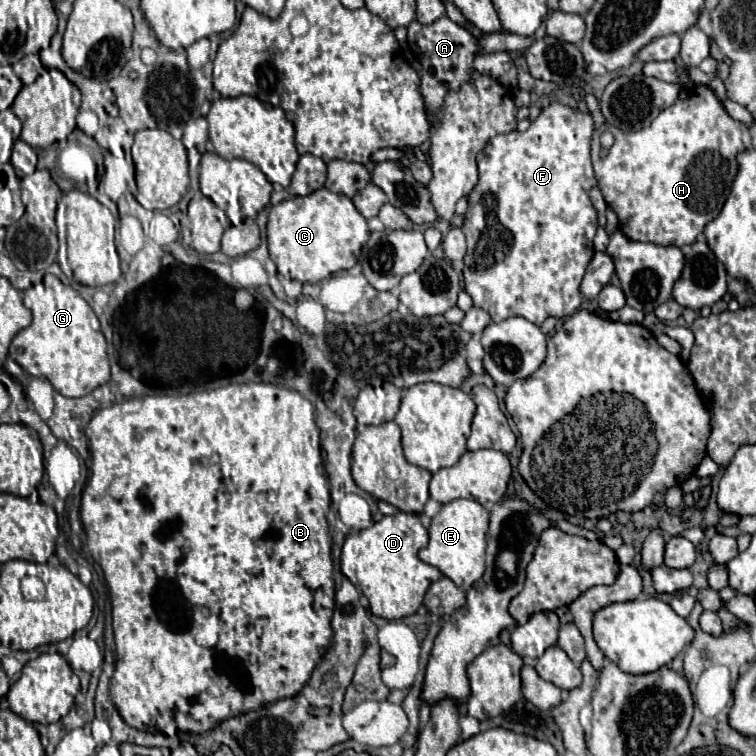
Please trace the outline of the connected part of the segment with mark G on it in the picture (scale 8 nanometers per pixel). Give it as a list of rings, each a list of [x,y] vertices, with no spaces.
[[[46,274],[40,284],[30,286],[24,292],[24,304],[32,312],[32,324],[16,334],[16,338],[10,344],[10,358],[16,360],[21,368],[30,375],[35,375],[35,366],[38,368],[38,374],[48,378],[62,396],[68,398],[80,398],[90,394],[94,388],[106,384],[110,380],[110,362],[106,354],[106,338],[100,330],[100,322],[88,302],[72,288],[62,284],[56,276]]]

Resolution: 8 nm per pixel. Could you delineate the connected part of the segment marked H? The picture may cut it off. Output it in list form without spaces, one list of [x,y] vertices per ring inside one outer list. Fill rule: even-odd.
[[[684,86],[678,100],[662,110],[648,128],[642,128],[638,132],[622,132],[608,124],[598,126],[592,134],[594,174],[606,204],[618,216],[622,234],[638,242],[652,242],[660,246],[672,244],[680,248],[694,244],[704,226],[720,214],[722,204],[730,194],[732,180],[738,172],[736,154],[746,150],[742,144],[742,134],[746,130],[748,128],[742,122],[728,116],[722,102],[708,86]],[[602,132],[614,134],[614,144],[604,158],[600,156]]]

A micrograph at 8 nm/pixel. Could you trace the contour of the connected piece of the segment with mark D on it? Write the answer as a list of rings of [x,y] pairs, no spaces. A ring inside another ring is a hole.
[[[418,514],[384,516],[370,528],[348,534],[342,546],[342,572],[368,598],[374,616],[398,620],[414,614],[424,600],[432,582],[442,578],[442,572],[418,558],[418,550],[428,544],[428,530],[422,526]]]

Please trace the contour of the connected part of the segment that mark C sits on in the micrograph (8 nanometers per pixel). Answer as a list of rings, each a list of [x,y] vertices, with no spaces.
[[[320,188],[308,196],[294,196],[272,206],[268,216],[268,250],[276,262],[278,272],[286,280],[298,280],[302,284],[314,284],[326,276],[350,270],[362,246],[368,242],[366,218],[356,210],[352,200],[344,194]]]

